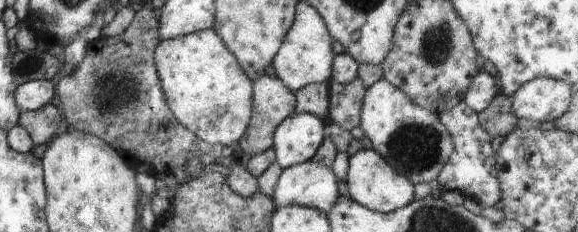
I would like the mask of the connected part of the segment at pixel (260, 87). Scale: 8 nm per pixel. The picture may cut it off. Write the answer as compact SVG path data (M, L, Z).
M265 74L253 83L253 117L247 131L239 139L238 145L242 153L259 155L267 152L274 144L274 131L277 126L293 113L295 107L295 95L285 87L284 83L273 74Z

